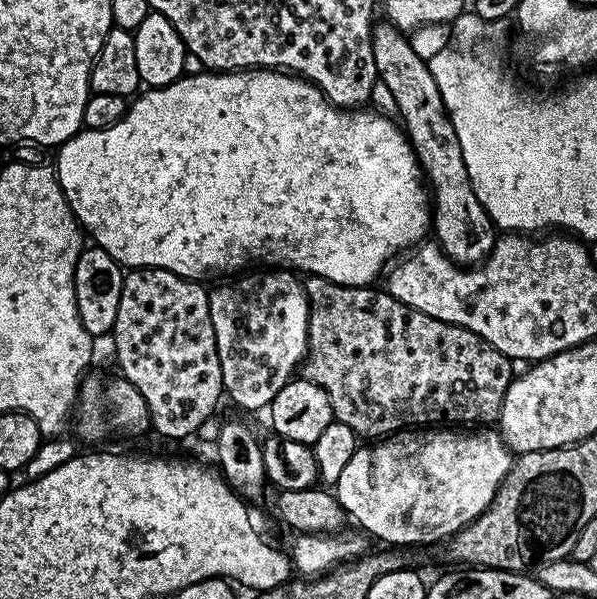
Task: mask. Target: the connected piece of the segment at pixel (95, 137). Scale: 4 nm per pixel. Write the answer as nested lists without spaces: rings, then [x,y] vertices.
[[[237,69],[233,73],[206,71],[199,75],[183,75],[179,80],[172,81],[169,85],[146,88],[144,92],[134,96],[132,100],[128,102],[123,119],[119,119],[119,123],[115,123],[111,127],[107,127],[106,129],[82,128],[81,132],[76,133],[70,141],[64,141],[56,150],[57,165],[55,164],[55,172],[59,179],[59,187],[71,207],[74,217],[77,218],[77,224],[81,226],[82,230],[84,230],[88,236],[89,233],[93,236],[93,238],[91,238],[92,244],[98,245],[103,251],[107,251],[107,255],[111,255],[111,259],[118,261],[122,267],[128,267],[129,269],[166,269],[175,275],[187,278],[189,281],[200,282],[204,282],[206,280],[205,277],[217,277],[213,279],[221,279],[226,275],[237,275],[242,271],[248,270],[250,267],[280,267],[282,269],[296,271],[301,275],[322,277],[331,283],[369,287],[376,282],[373,280],[380,275],[381,268],[383,268],[383,273],[383,270],[386,268],[385,261],[390,260],[389,262],[392,262],[398,255],[412,250],[414,246],[426,236],[427,230],[431,225],[431,193],[427,188],[426,182],[423,180],[421,164],[417,162],[413,144],[409,142],[409,138],[405,136],[402,126],[398,124],[396,120],[394,121],[395,122],[389,117],[384,117],[381,113],[372,113],[369,107],[343,109],[340,105],[332,105],[311,82],[292,73],[275,69]]]

